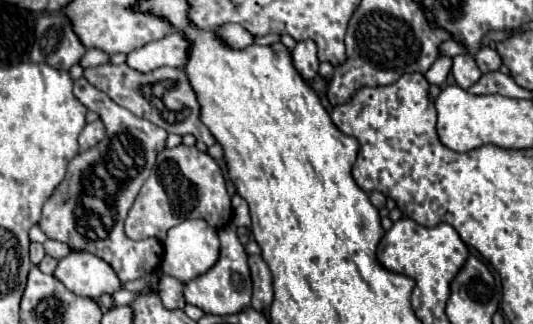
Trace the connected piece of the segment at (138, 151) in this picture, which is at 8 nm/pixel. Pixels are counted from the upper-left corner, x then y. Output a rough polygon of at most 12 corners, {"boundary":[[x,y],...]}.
{"boundary":[[83,76],[107,134],[69,162],[39,228],[121,282],[161,264],[123,222],[167,132]]}

